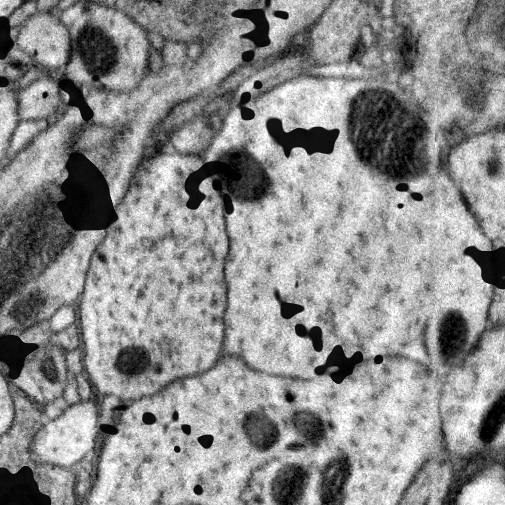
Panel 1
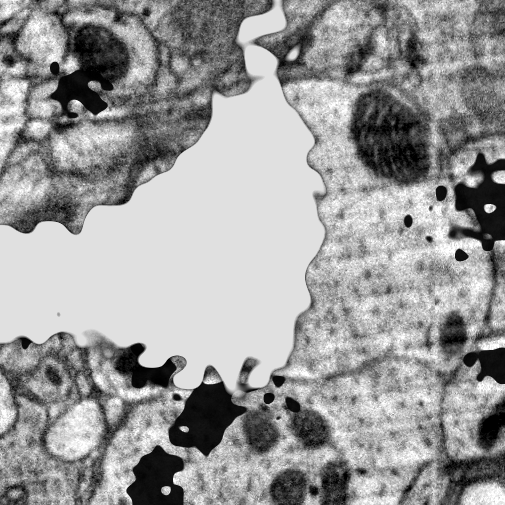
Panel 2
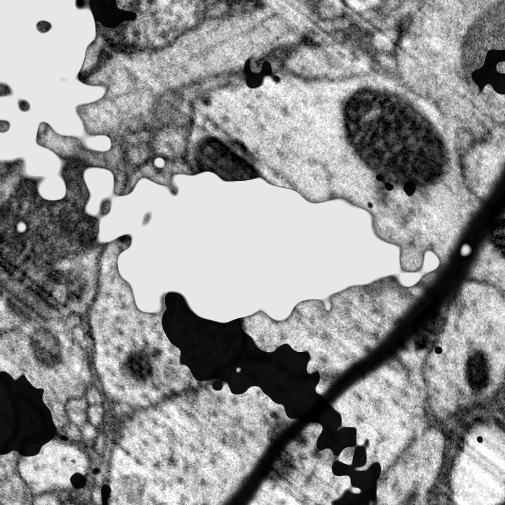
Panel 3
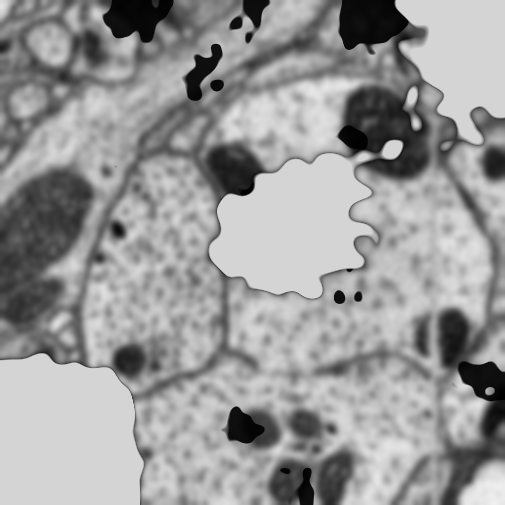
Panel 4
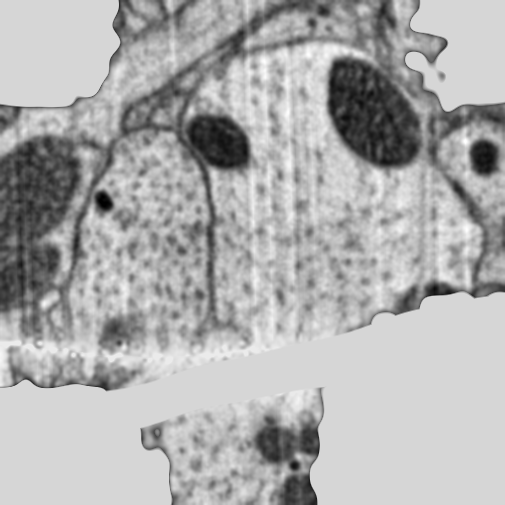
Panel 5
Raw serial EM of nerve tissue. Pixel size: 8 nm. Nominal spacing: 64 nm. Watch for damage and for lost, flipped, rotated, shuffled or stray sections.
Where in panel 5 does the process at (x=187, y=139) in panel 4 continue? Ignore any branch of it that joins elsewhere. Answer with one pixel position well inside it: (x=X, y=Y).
(x=167, y=116)

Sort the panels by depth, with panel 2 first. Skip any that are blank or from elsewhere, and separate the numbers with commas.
2, 1, 4, 5, 3

